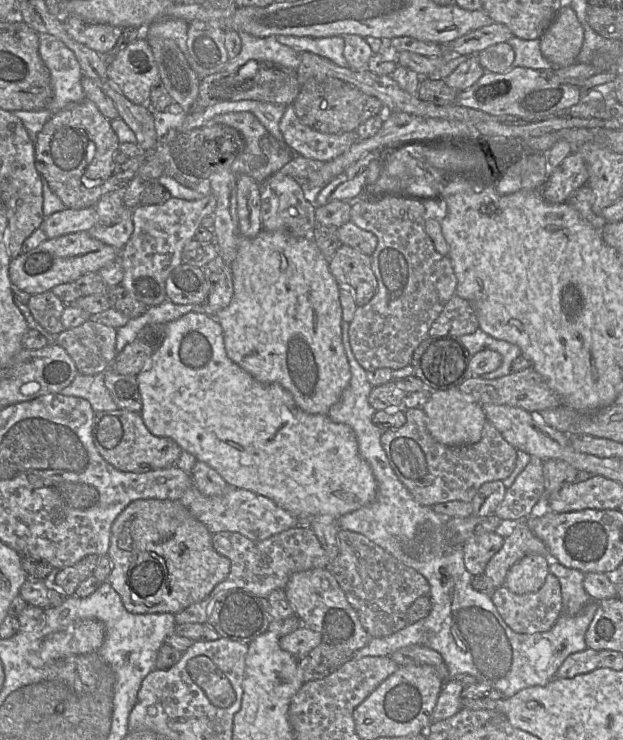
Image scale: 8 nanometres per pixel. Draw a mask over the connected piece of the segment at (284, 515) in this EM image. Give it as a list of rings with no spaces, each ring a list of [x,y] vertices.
[[[193,484],[184,492],[179,501],[212,534],[230,531],[240,533],[252,541],[262,541],[301,524],[296,517],[271,499],[229,485],[224,494],[207,496]]]

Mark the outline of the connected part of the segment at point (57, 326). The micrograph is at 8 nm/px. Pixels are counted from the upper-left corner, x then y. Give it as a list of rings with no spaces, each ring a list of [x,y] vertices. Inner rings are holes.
[[[51,290],[31,295],[28,307],[35,320],[50,334],[59,335],[65,330],[61,317],[66,305]]]

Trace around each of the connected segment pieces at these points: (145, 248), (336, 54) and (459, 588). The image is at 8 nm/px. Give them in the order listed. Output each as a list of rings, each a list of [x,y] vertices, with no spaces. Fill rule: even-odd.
[[[210,193],[201,199],[188,201],[171,197],[162,204],[138,205],[132,210],[133,233],[119,251],[124,277],[120,283],[128,293],[147,307],[158,306],[167,300],[166,280],[182,263],[182,250],[194,239],[203,218],[214,214],[216,198]]]
[[[277,35],[277,41],[296,52],[311,52],[325,57],[340,67],[349,68],[347,60],[343,56],[344,40],[342,36],[325,38],[313,38],[308,36]]]
[[[342,320],[341,327],[342,343],[350,366],[351,379],[339,401],[330,407],[327,415],[333,422],[346,424],[354,431],[360,456],[372,469],[377,483],[377,491],[375,499],[370,504],[338,518],[339,531],[349,530],[364,535],[398,561],[423,575],[430,585],[429,596],[432,602],[432,609],[427,617],[413,624],[408,624],[405,628],[389,636],[370,638],[363,648],[352,655],[352,658],[390,657],[392,653],[401,648],[421,645],[437,651],[442,656],[450,678],[472,675],[479,682],[501,692],[505,698],[512,697],[524,688],[547,685],[555,678],[559,667],[570,654],[587,648],[585,634],[597,611],[598,601],[593,600],[583,586],[585,573],[568,568],[556,560],[550,560],[549,572],[554,574],[560,582],[563,603],[563,614],[550,630],[534,634],[521,634],[514,632],[504,622],[491,599],[491,593],[477,591],[472,587],[473,575],[465,567],[463,548],[451,546],[446,540],[446,518],[437,514],[432,507],[419,504],[392,469],[381,444],[383,431],[372,420],[376,410],[370,405],[368,397],[373,386],[367,378],[367,371],[358,363],[352,352],[349,342],[349,324]]]

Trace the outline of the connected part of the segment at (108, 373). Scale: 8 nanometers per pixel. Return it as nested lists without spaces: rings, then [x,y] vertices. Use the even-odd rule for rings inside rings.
[[[110,367],[104,372],[105,386],[118,409],[141,412],[142,400],[137,375],[121,375]]]

